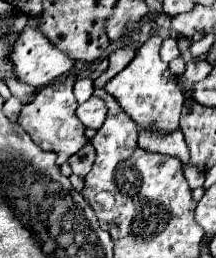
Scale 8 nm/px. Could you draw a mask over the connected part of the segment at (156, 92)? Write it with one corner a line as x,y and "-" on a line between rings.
150,37
138,51
136,51
136,57
128,63
126,69
122,69
116,77
112,77
108,83
106,83
106,93
112,95
118,105
124,109
124,113
138,125
138,131
150,131
150,133
156,133
156,135
166,135
166,133
172,133
178,129
178,119
180,119
180,111
182,111
182,103
184,103
184,95
180,91
180,85
178,85
178,79
168,71
168,65
160,59
158,51
160,51
160,45
162,45
162,39
160,37

